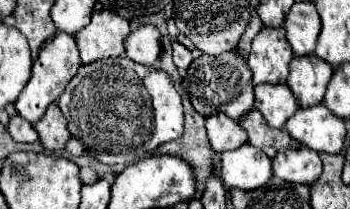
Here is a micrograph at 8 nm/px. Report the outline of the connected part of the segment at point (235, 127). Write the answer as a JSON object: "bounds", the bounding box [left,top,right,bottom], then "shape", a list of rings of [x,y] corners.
{"bounds":[206,114,246,154],"shape":[[[214,114],[214,116],[206,118],[206,130],[208,130],[210,146],[218,154],[236,150],[242,144],[246,144],[244,128],[240,128],[240,124],[236,120],[230,120],[224,114]]]}

